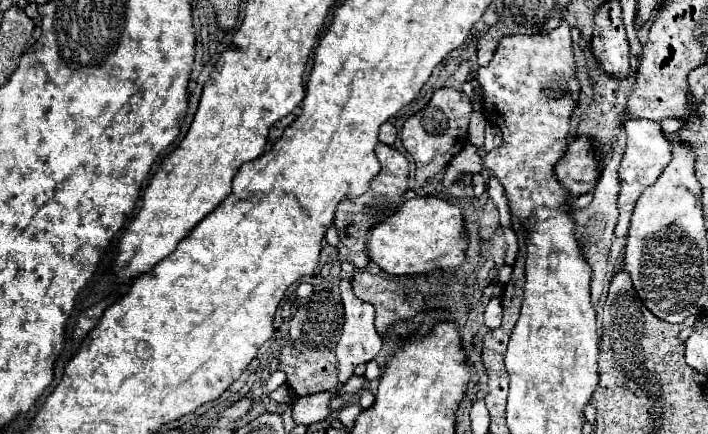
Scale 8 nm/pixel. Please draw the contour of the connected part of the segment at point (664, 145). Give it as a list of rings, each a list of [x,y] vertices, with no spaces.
[[[626,119],[624,125],[626,129],[626,149],[624,149],[624,155],[622,155],[622,161],[620,161],[620,169],[618,169],[618,177],[620,177],[620,193],[618,193],[618,211],[620,211],[620,217],[618,217],[618,225],[616,225],[616,235],[622,237],[628,233],[628,225],[630,225],[630,215],[632,215],[632,209],[638,201],[638,197],[642,195],[642,191],[646,187],[650,187],[660,171],[670,163],[670,143],[666,141],[666,137],[662,135],[662,129],[660,129],[660,123],[658,121],[650,121],[650,119]]]

